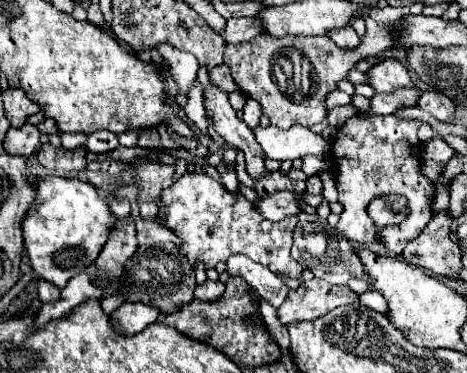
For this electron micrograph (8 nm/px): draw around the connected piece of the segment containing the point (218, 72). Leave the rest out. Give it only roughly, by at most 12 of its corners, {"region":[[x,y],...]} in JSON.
{"region":[[215,67],[211,83],[227,93],[235,91],[235,81],[229,75],[229,67]]}

